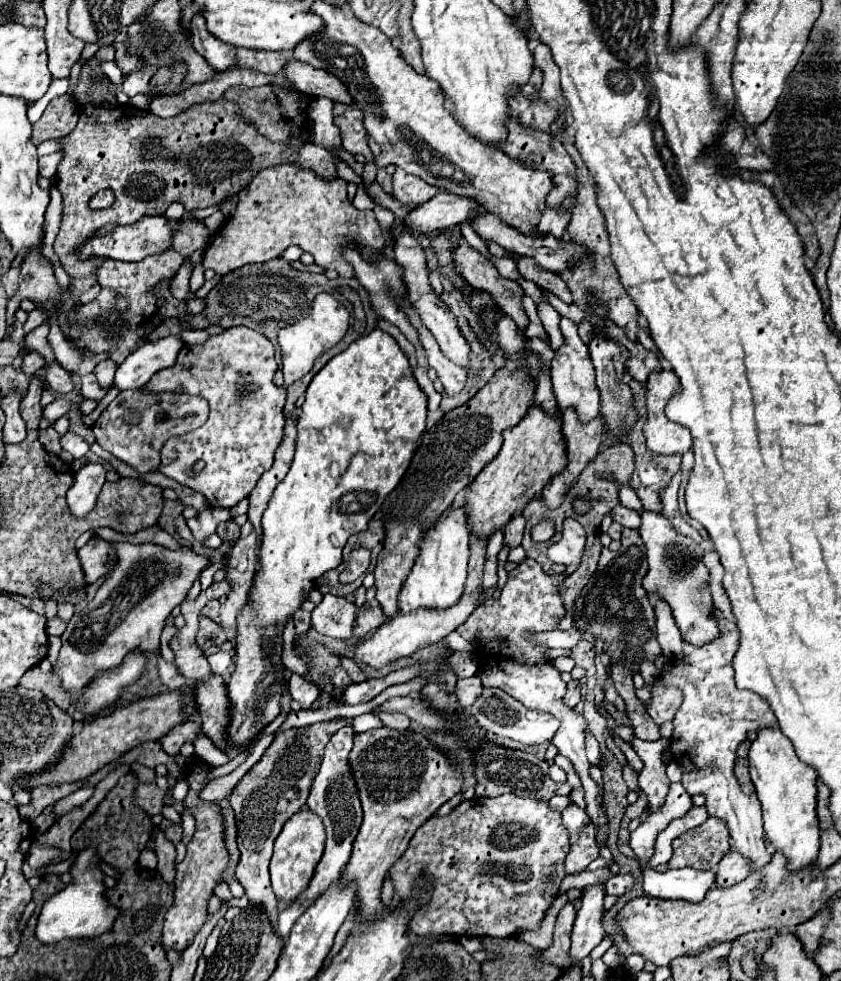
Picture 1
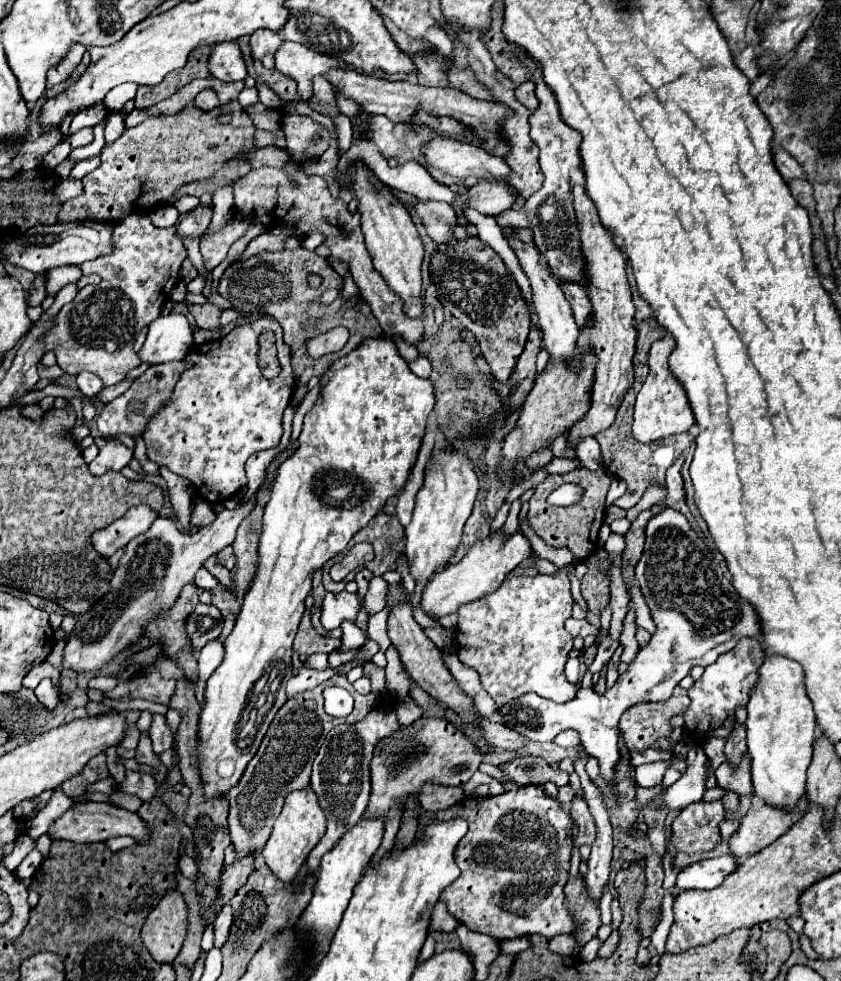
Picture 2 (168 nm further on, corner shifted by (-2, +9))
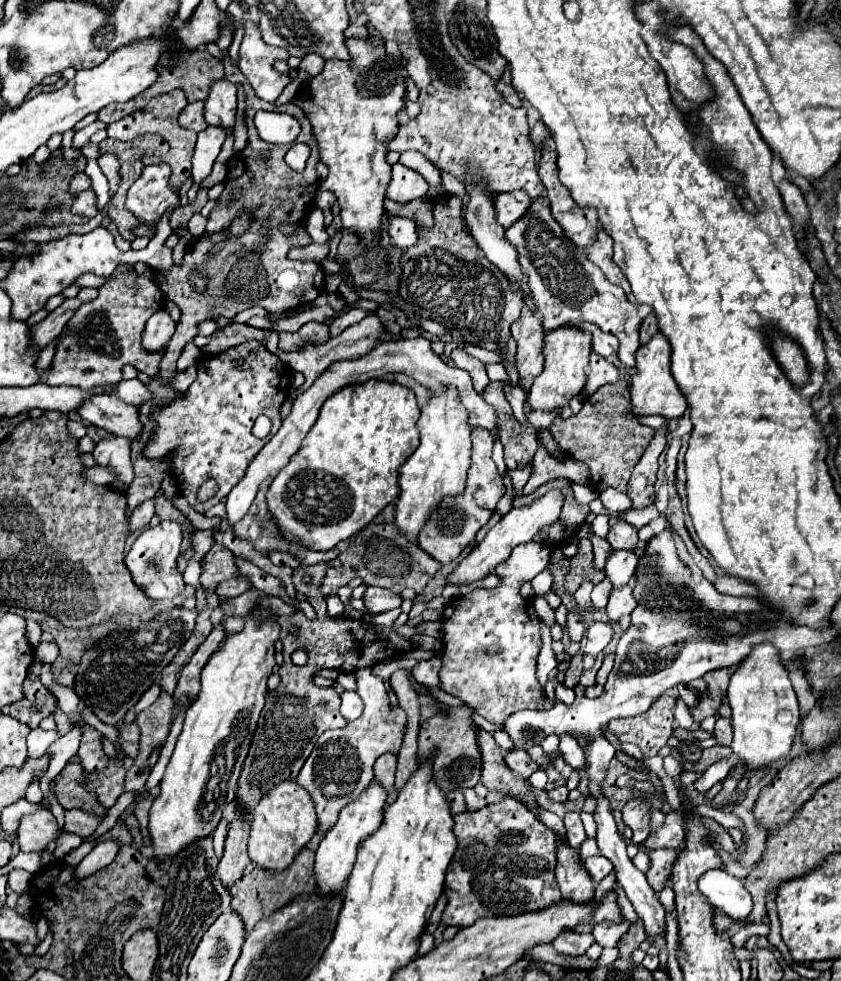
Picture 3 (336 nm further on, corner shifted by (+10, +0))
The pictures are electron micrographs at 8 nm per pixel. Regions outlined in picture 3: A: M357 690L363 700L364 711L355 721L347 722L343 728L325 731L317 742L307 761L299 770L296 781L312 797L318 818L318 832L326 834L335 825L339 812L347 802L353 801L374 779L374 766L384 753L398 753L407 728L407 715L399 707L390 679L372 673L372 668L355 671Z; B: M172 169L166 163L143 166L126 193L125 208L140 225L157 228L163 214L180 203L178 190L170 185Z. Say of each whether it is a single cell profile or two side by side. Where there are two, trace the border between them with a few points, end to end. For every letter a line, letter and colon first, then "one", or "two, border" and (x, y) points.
A: one
B: one

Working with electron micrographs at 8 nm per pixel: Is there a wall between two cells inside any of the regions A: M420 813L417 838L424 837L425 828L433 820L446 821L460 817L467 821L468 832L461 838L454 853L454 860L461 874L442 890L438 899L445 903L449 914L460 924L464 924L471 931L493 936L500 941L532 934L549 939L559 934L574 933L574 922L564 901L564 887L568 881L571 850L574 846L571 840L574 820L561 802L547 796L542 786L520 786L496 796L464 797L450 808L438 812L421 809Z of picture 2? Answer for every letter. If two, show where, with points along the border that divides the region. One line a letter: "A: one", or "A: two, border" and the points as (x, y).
A: one

